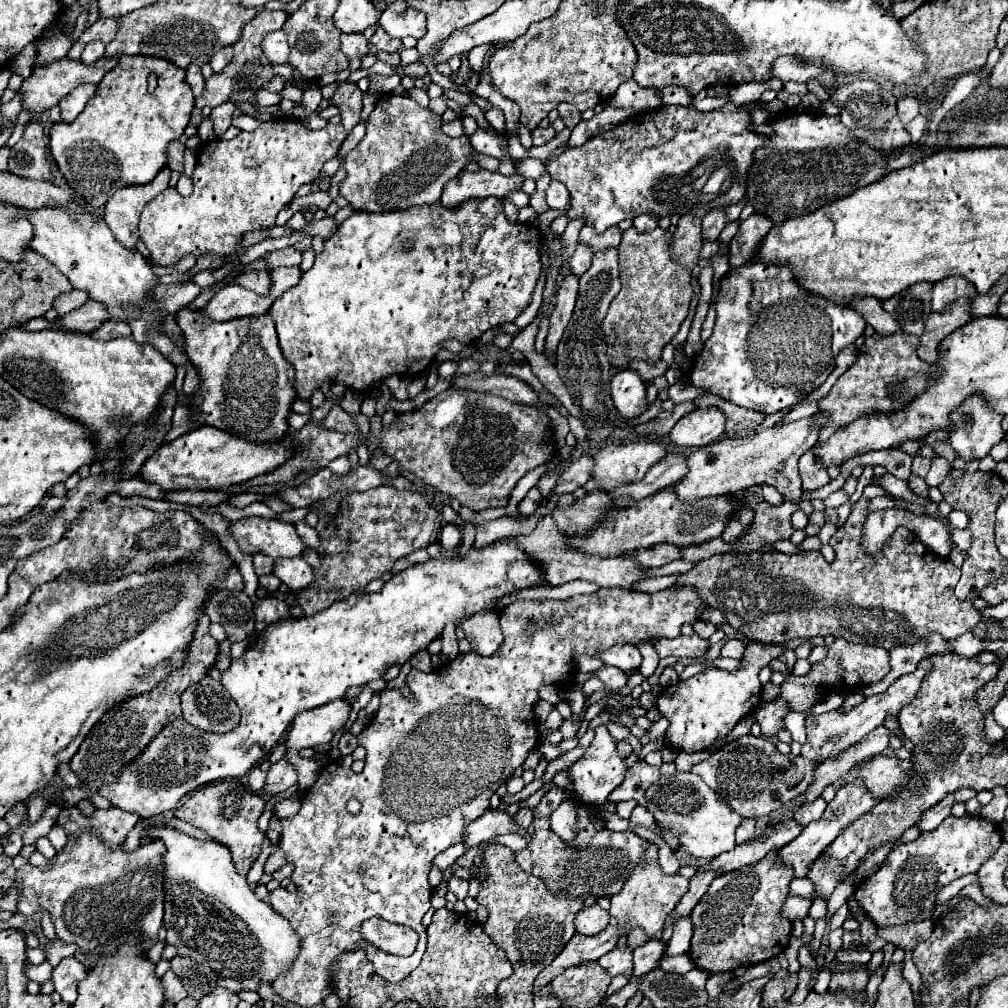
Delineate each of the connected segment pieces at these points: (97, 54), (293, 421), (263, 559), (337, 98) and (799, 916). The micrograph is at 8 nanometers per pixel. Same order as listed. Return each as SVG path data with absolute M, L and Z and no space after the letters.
M96 40L96 42L90 42L90 44L84 48L80 60L90 66L90 64L98 62L102 56L104 56L104 42L98 42L98 40Z
M291 412L290 418L288 418L288 424L291 429L300 430L304 425L312 422L312 416L310 414L298 414Z
M254 554L254 568L256 568L256 574L258 574L258 576L262 576L262 574L272 574L274 560L268 558L266 554Z
M340 82L336 92L330 98L332 106L338 106L342 112L342 126L350 134L352 128L360 122L362 112L362 92L352 82Z
M788 896L786 902L784 902L784 908L782 908L782 916L790 918L792 922L804 920L808 916L810 906L812 906L812 900L806 900L806 898L800 898L800 896Z

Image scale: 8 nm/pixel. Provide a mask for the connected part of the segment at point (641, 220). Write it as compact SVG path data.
M642 214L638 218L634 218L634 228L640 232L650 232L658 226L658 218L650 218L650 214Z

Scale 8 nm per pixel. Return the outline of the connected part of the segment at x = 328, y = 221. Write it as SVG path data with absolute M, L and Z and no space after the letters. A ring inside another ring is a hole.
M326 216L322 220L314 220L310 224L306 224L300 234L306 234L306 236L322 236L324 240L330 238L330 234L336 230L336 224L334 224L334 218L332 216Z

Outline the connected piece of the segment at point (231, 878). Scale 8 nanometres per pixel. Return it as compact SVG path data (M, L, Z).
M166 822L148 824L148 826L146 826L146 836L148 836L150 840L160 840L160 842L164 842L164 846L166 846L166 852L164 852L164 856L162 856L162 864L164 864L164 890L166 890L166 894L164 894L164 924L166 924L166 930L168 930L166 942L168 942L168 944L174 944L174 946L178 948L178 954L180 954L180 956L188 956L188 958L192 958L192 960L196 960L196 962L200 962L200 964L206 964L208 968L212 968L214 972L218 972L218 974L224 976L224 978L234 978L234 980L242 982L242 988L244 988L244 990L256 990L260 982L262 982L262 984L270 984L280 972L288 970L290 962L298 956L298 942L300 942L300 940L296 938L296 934L294 934L294 930L290 928L290 924L286 922L286 918L282 918L282 916L276 914L266 902L262 902L262 900L256 898L256 894L252 892L252 888L250 888L250 884L246 882L246 878L236 872L236 868L234 868L234 864L232 864L232 858L230 858L230 850L228 850L226 846L222 846L220 842L214 842L214 840L198 840L198 838L194 838L194 836L188 836L188 834L184 834L184 832L176 830L176 828L172 828L172 826L166 824Z

